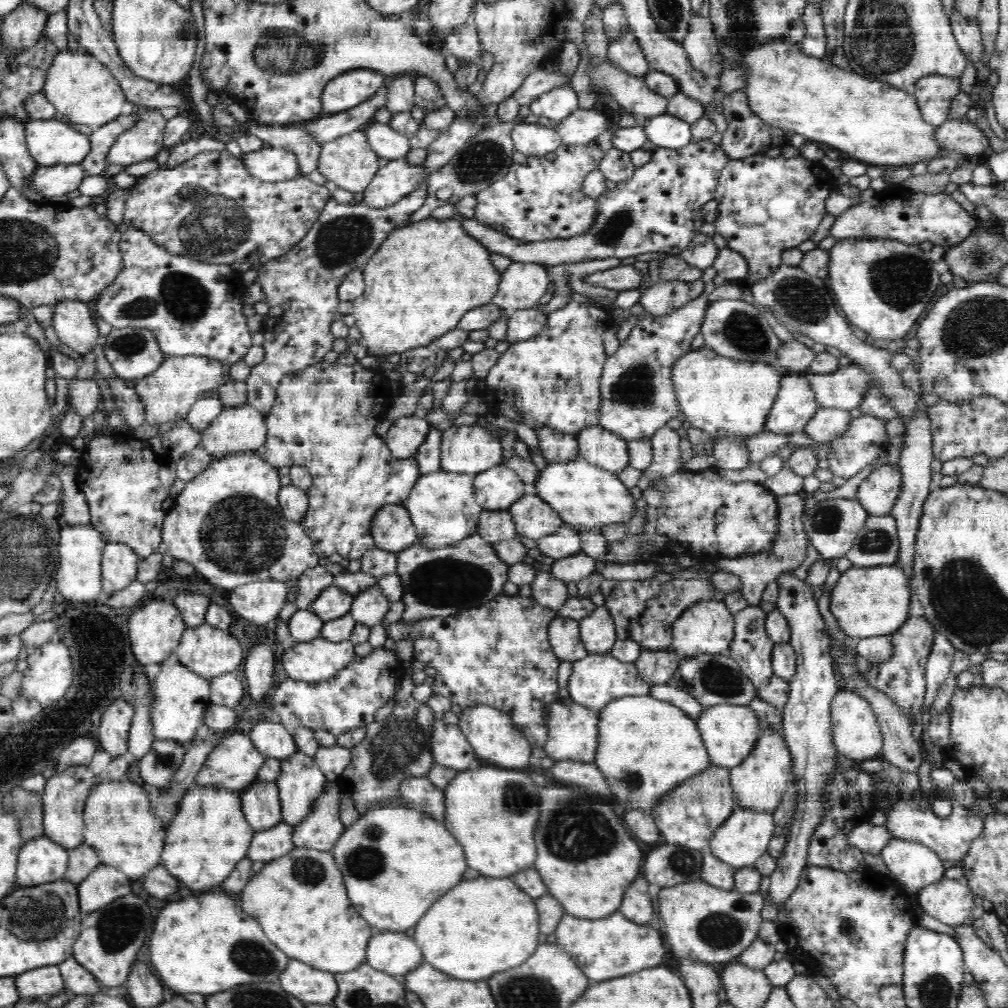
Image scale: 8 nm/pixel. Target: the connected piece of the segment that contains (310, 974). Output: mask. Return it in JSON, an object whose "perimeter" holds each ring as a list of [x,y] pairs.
{"perimeter":[[[292,960],[278,978],[279,985],[306,1005],[328,1005],[338,994],[335,975]]]}

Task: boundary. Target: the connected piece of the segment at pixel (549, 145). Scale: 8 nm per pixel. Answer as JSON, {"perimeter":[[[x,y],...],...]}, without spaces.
{"perimeter":[[[525,122],[513,126],[511,139],[514,148],[528,157],[544,157],[563,144],[556,129]]]}

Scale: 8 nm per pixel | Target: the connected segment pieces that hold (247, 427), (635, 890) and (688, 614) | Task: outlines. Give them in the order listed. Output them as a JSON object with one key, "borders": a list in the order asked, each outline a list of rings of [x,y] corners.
{"borders":[[[[244,404],[228,408],[202,432],[202,446],[215,459],[236,453],[257,452],[266,442],[266,416]]],[[[640,876],[628,888],[623,904],[620,906],[619,912],[638,925],[650,925],[654,916],[654,904],[650,897],[649,885],[643,876]]],[[[704,600],[684,610],[680,618],[674,622],[672,630],[673,640],[670,650],[676,654],[683,657],[716,654],[727,656],[735,634],[735,618],[723,601]]]]}

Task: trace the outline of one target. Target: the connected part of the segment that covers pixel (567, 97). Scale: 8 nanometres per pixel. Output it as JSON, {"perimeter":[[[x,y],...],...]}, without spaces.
{"perimeter":[[[564,85],[540,94],[536,100],[530,102],[529,108],[536,116],[546,116],[556,122],[570,116],[578,110],[578,96],[572,86]]]}

